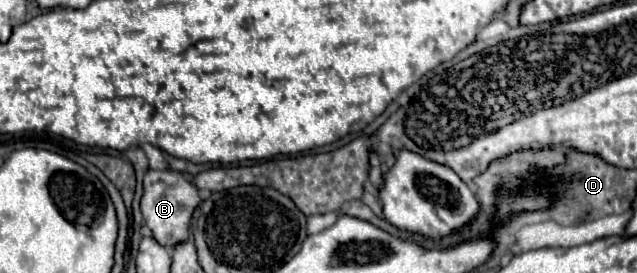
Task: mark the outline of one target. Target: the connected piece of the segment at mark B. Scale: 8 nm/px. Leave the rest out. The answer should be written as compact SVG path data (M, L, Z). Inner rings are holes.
M148 169L148 173L144 175L144 195L140 201L140 211L142 211L144 223L150 227L154 239L160 245L172 247L172 245L188 239L190 217L192 217L194 209L198 207L198 203L200 203L198 189L194 187L190 175L178 173L172 169L164 169L164 171Z

